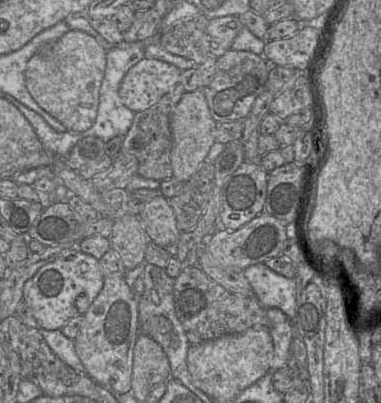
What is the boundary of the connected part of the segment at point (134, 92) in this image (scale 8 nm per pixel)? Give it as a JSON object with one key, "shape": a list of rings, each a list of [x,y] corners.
{"shape":[[[143,58],[124,77],[119,88],[120,98],[134,113],[144,111],[175,88],[181,72],[167,62]]]}

